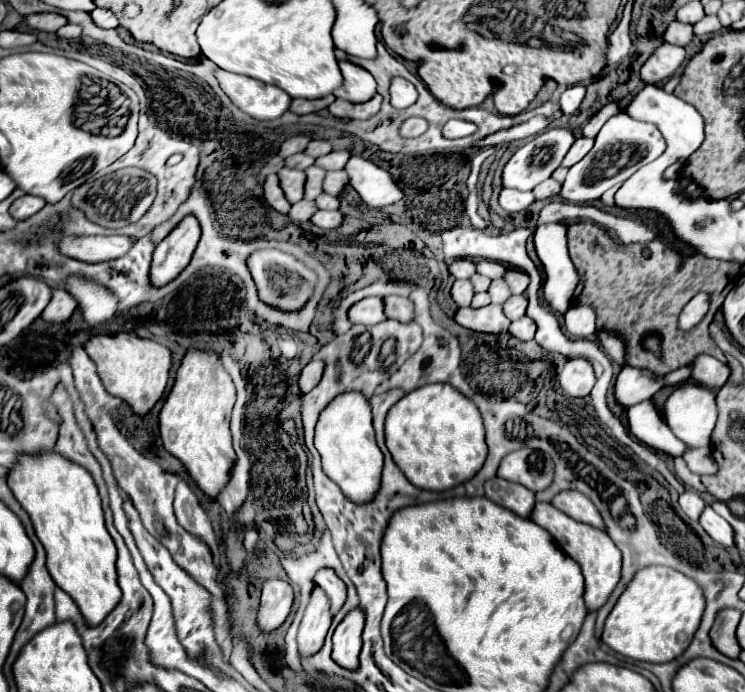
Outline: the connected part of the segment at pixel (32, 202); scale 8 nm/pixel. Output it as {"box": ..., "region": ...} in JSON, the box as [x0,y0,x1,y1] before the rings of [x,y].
{"box":[9,196,47,220],"region":[[[23,196],[23,198],[19,198],[19,200],[15,200],[15,202],[11,204],[9,212],[11,212],[11,216],[13,216],[15,220],[27,220],[27,218],[31,218],[33,214],[37,214],[45,204],[47,204],[47,202],[45,202],[43,198],[39,198],[39,196]]]}

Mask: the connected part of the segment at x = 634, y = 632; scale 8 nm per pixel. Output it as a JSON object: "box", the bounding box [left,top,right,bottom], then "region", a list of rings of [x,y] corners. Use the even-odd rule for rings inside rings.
{"box":[601,566,705,662],"region":[[[647,566],[635,574],[633,582],[617,600],[605,622],[601,640],[615,652],[633,660],[671,662],[681,656],[693,640],[703,612],[705,596],[697,582],[673,568]]]}

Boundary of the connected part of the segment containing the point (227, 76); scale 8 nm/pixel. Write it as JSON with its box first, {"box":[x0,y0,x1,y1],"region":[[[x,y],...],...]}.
{"box":[215,70,291,120],"region":[[[217,70],[215,76],[231,102],[257,120],[275,120],[289,112],[291,98],[277,86],[225,70]]]}

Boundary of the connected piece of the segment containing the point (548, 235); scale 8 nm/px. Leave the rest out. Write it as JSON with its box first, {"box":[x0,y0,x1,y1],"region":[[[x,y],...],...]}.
{"box":[533,222,579,314],"region":[[[560,222],[543,224],[543,226],[537,226],[533,235],[537,256],[545,268],[545,276],[547,276],[547,280],[543,284],[543,296],[547,300],[547,304],[559,314],[565,314],[569,310],[571,300],[573,300],[573,292],[579,284],[579,274],[577,274],[577,270],[569,258],[567,228],[567,225]]]}

